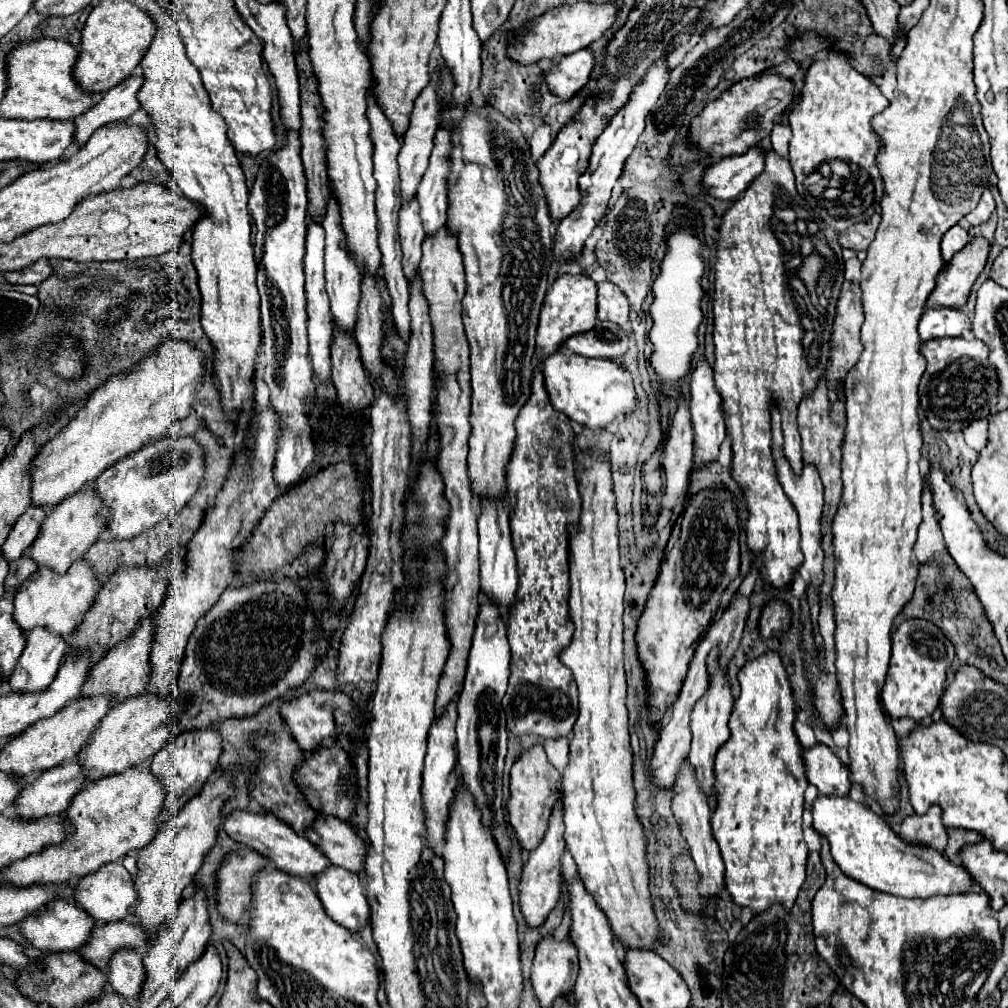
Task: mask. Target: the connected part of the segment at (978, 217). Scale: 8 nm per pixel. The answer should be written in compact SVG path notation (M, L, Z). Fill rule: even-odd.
M986 190L986 192L982 194L978 206L976 206L968 216L966 216L966 222L968 222L970 226L984 224L984 222L992 216L992 212L994 212L994 198L992 198L990 190Z

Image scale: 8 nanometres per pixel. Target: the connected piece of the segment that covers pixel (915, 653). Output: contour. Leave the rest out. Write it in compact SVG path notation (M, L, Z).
M920 618L904 620L892 632L892 660L886 684L880 694L886 714L890 718L906 718L906 716L914 720L928 718L940 704L948 668L954 658L956 658L954 644L942 634L938 626Z

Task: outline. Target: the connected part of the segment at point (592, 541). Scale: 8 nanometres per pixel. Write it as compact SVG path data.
M584 452L586 472L578 476L582 496L582 518L580 528L572 530L570 536L570 612L576 624L572 644L560 654L564 666L568 666L576 678L580 692L580 712L570 738L570 762L562 774L564 794L564 840L572 854L584 888L592 894L596 904L608 916L614 936L626 950L652 950L658 940L660 928L652 906L648 882L650 866L646 858L646 834L642 820L634 810L636 792L632 778L632 748L628 732L628 710L626 710L626 678L624 678L624 656L622 656L622 600L624 600L624 572L618 554L618 514L616 500L612 494L610 462L602 452Z

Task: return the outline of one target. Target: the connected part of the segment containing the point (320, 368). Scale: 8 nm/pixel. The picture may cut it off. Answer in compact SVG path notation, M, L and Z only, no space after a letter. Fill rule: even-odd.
M308 222L308 238L306 238L306 256L304 256L304 272L306 272L306 296L308 296L308 338L310 338L310 358L314 372L320 380L330 374L330 340L332 340L332 312L330 300L326 296L324 286L324 246L326 234L320 222Z

